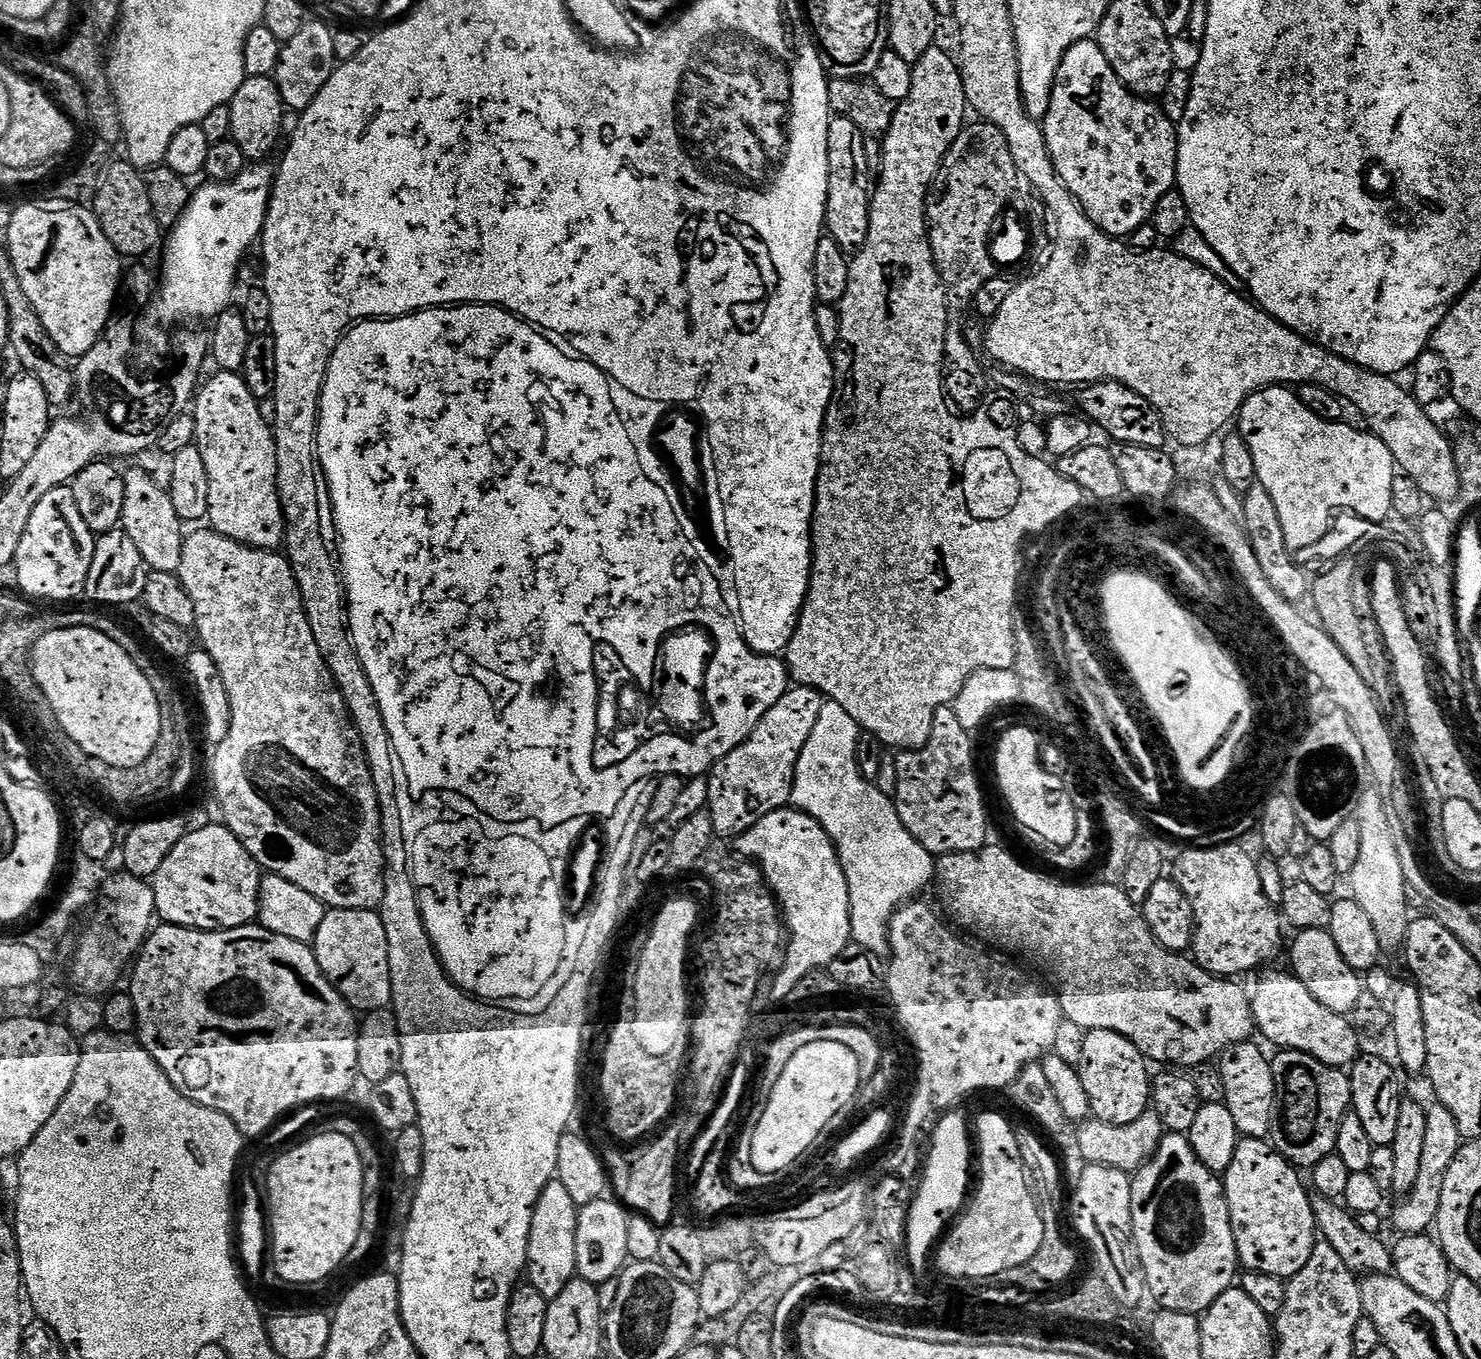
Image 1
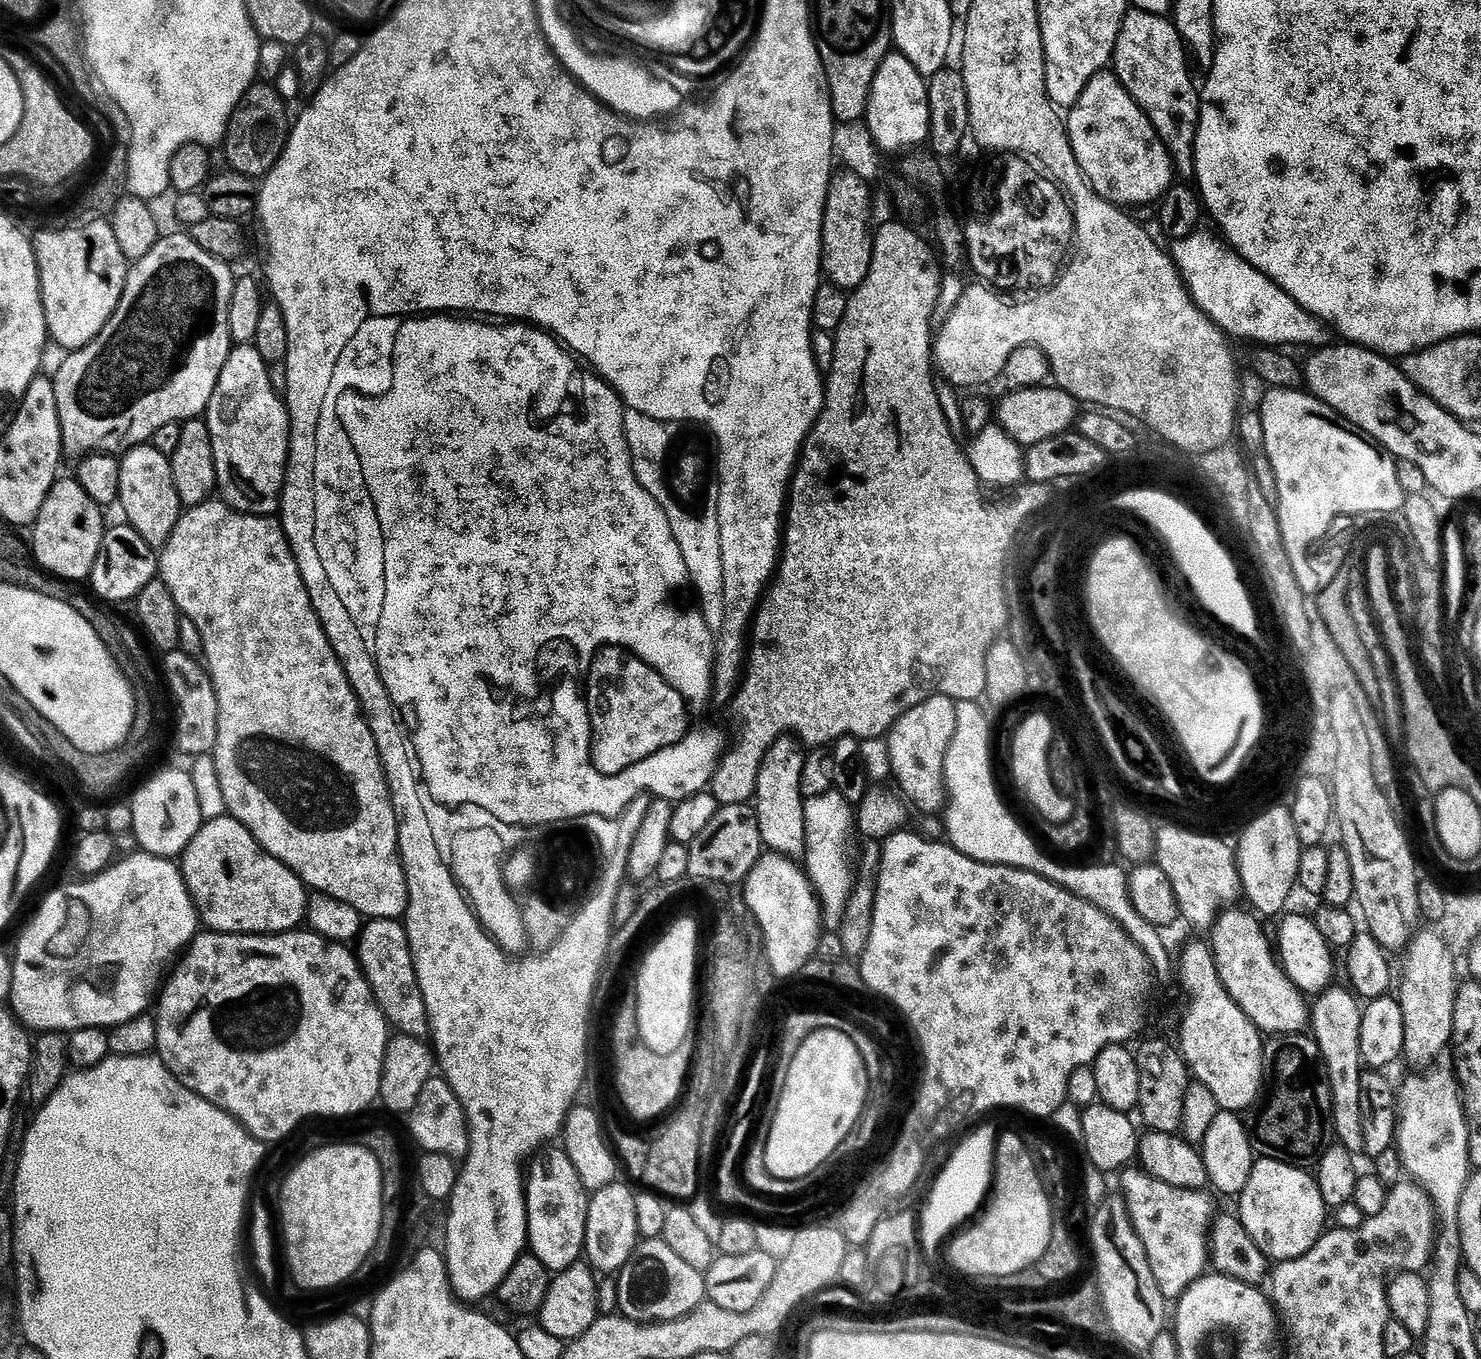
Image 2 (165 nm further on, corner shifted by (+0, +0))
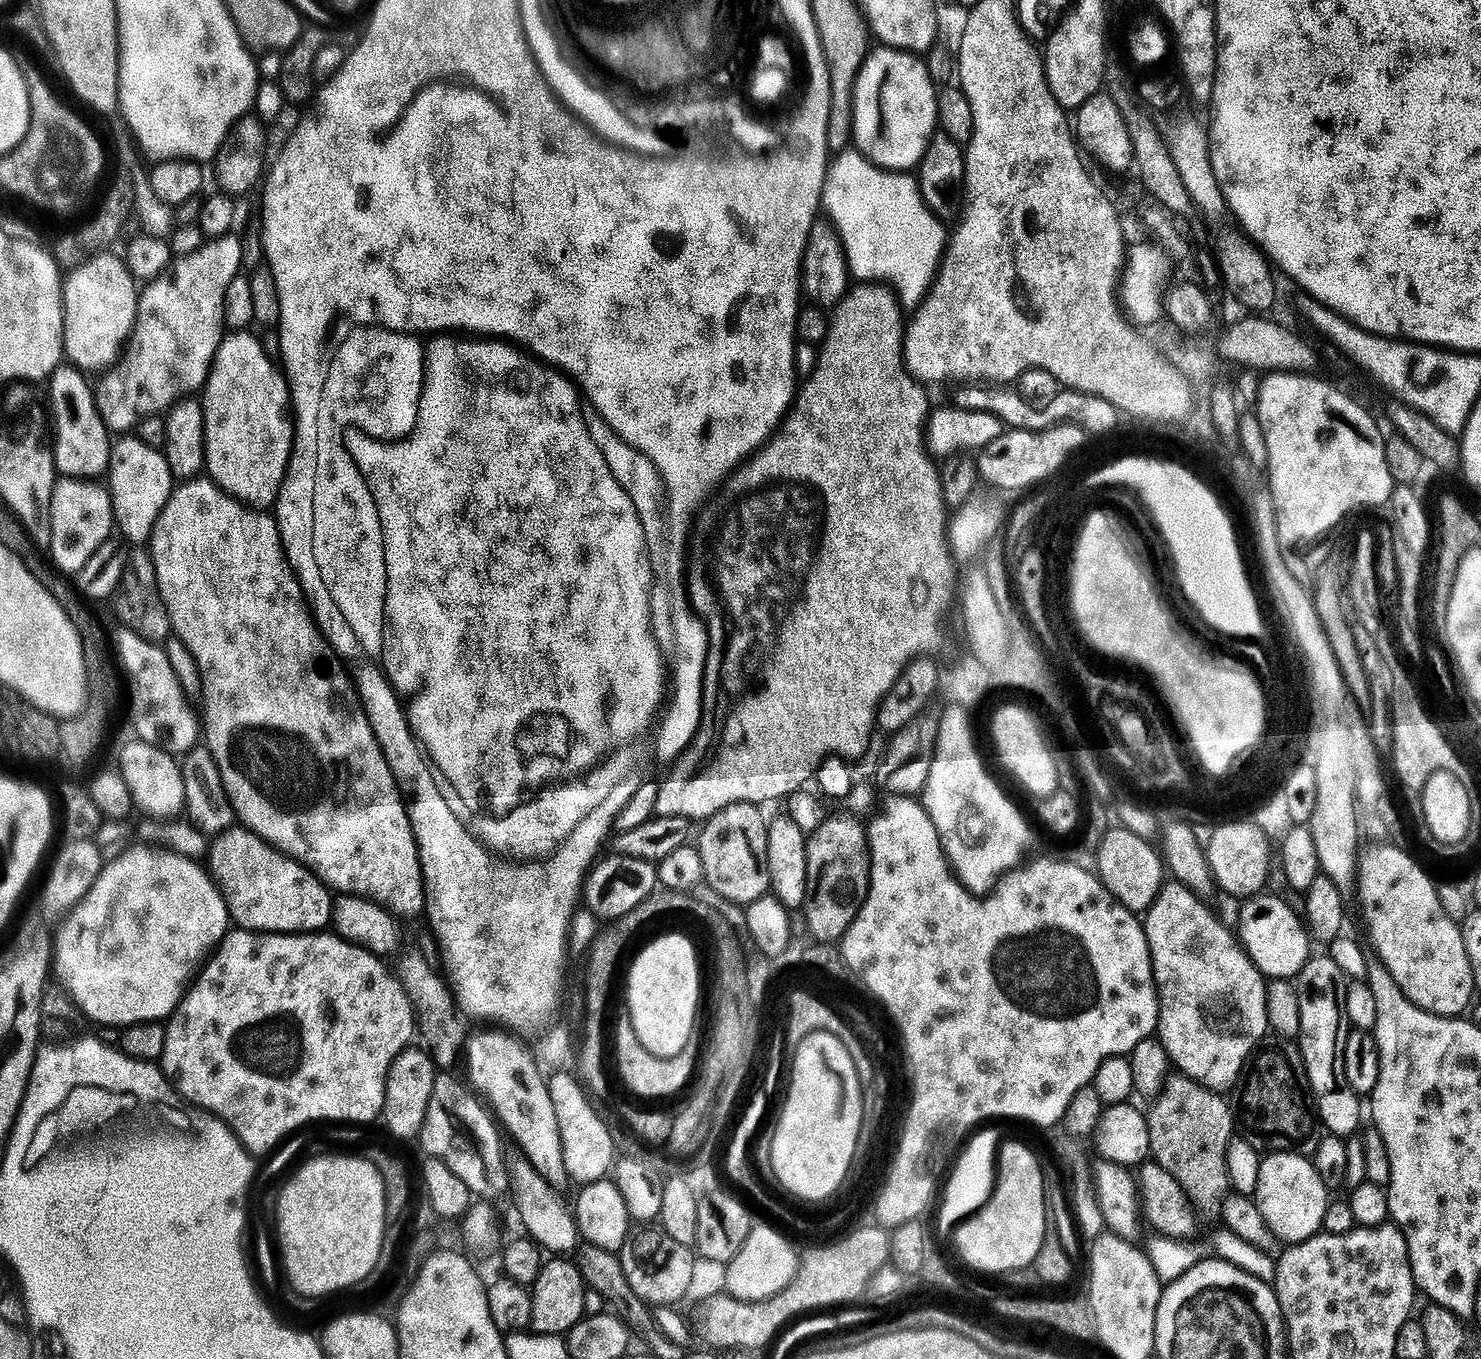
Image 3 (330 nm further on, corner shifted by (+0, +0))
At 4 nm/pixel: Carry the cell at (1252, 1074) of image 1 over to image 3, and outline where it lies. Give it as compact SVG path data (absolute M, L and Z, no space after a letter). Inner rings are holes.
M1168 882L1154 906L1148 909L1143 925L1160 994L1158 1039L1163 1042L1173 1065L1183 1075L1211 1088L1213 1092L1224 1094L1227 1088L1241 1083L1256 1049L1269 1035L1268 985L1264 973L1253 964L1252 957L1238 943L1233 931L1231 934L1228 930L1229 925L1217 913L1216 917L1206 905L1186 885Z

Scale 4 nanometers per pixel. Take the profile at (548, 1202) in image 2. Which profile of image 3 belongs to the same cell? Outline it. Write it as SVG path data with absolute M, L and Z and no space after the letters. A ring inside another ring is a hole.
M499 1033L469 1039L466 1044L466 1064L468 1060L473 1078L489 1096L493 1104L491 1107L503 1127L508 1127L520 1143L517 1145L519 1151L524 1153L524 1159L531 1162L534 1170L542 1174L549 1186L563 1190L570 1184L570 1177L566 1170L566 1154L549 1081L546 1076L544 1080L544 1072L527 1043L507 1033Z

